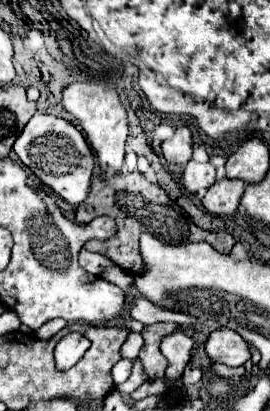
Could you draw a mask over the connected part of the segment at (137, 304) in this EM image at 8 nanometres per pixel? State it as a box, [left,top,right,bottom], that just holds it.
[130,298,200,326]

